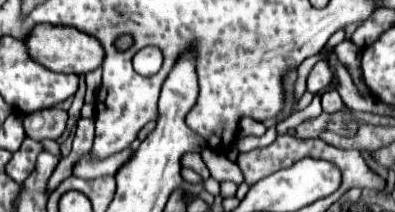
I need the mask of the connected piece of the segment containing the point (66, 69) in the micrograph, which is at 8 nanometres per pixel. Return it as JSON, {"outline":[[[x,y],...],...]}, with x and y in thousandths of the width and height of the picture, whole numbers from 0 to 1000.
{"outline":[[[104,108],[89,118],[84,146],[63,175],[63,222],[68,250],[78,259],[84,288],[94,288],[99,307],[144,335],[144,344],[225,344],[235,325],[246,325],[261,297],[261,222],[251,193],[230,184],[220,156],[195,146],[190,127],[159,127],[159,118],[124,118],[124,108]]]}

